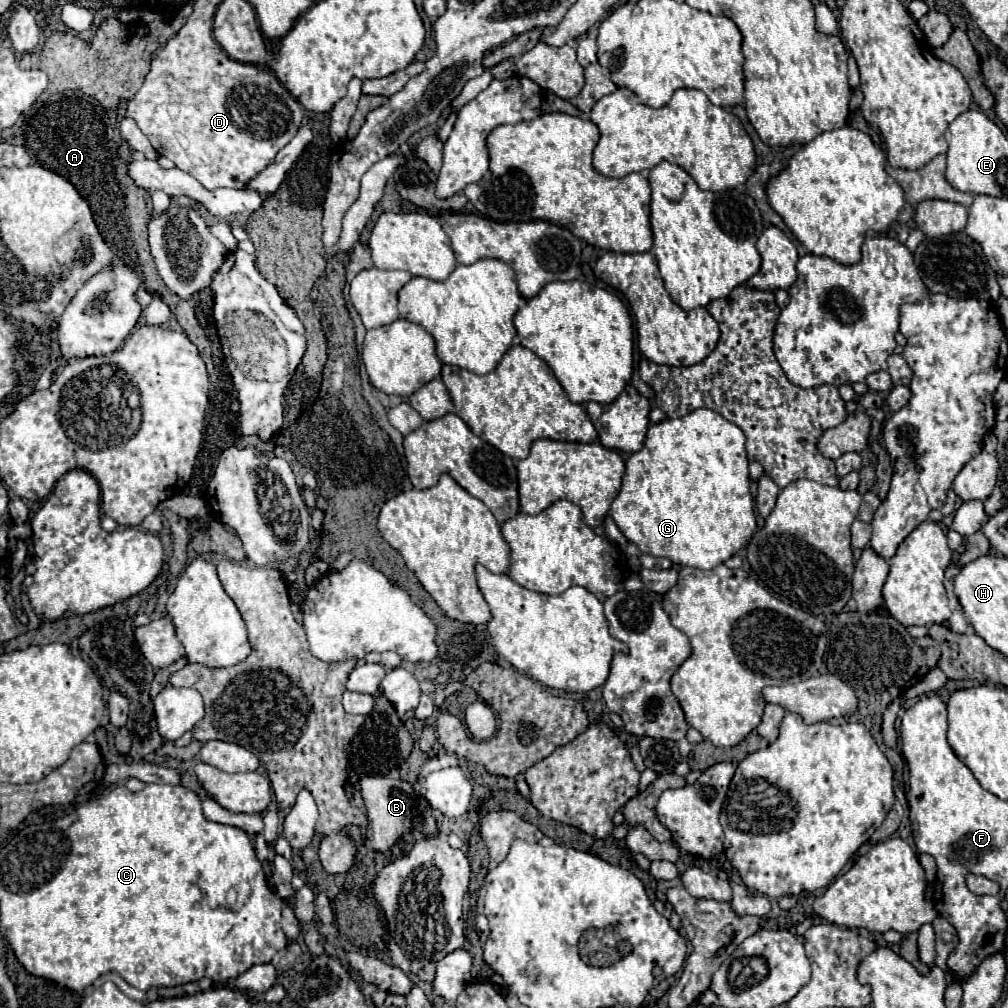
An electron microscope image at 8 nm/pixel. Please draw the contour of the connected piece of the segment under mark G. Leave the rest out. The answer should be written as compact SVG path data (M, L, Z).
M707 408L693 410L683 418L667 418L659 424L651 424L645 446L627 460L623 488L611 504L611 518L625 538L637 544L645 554L663 556L677 566L699 570L711 570L723 564L747 546L757 530L743 432L721 414Z

